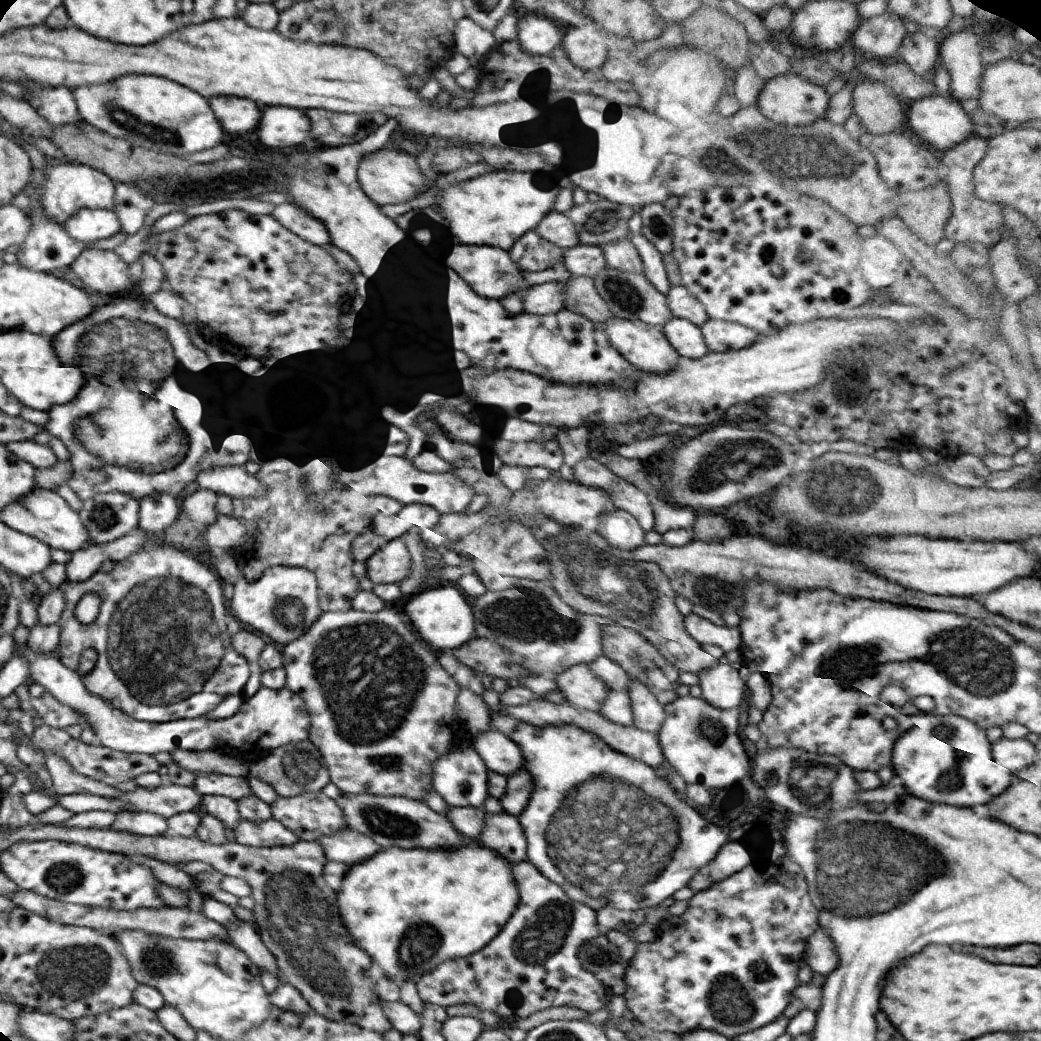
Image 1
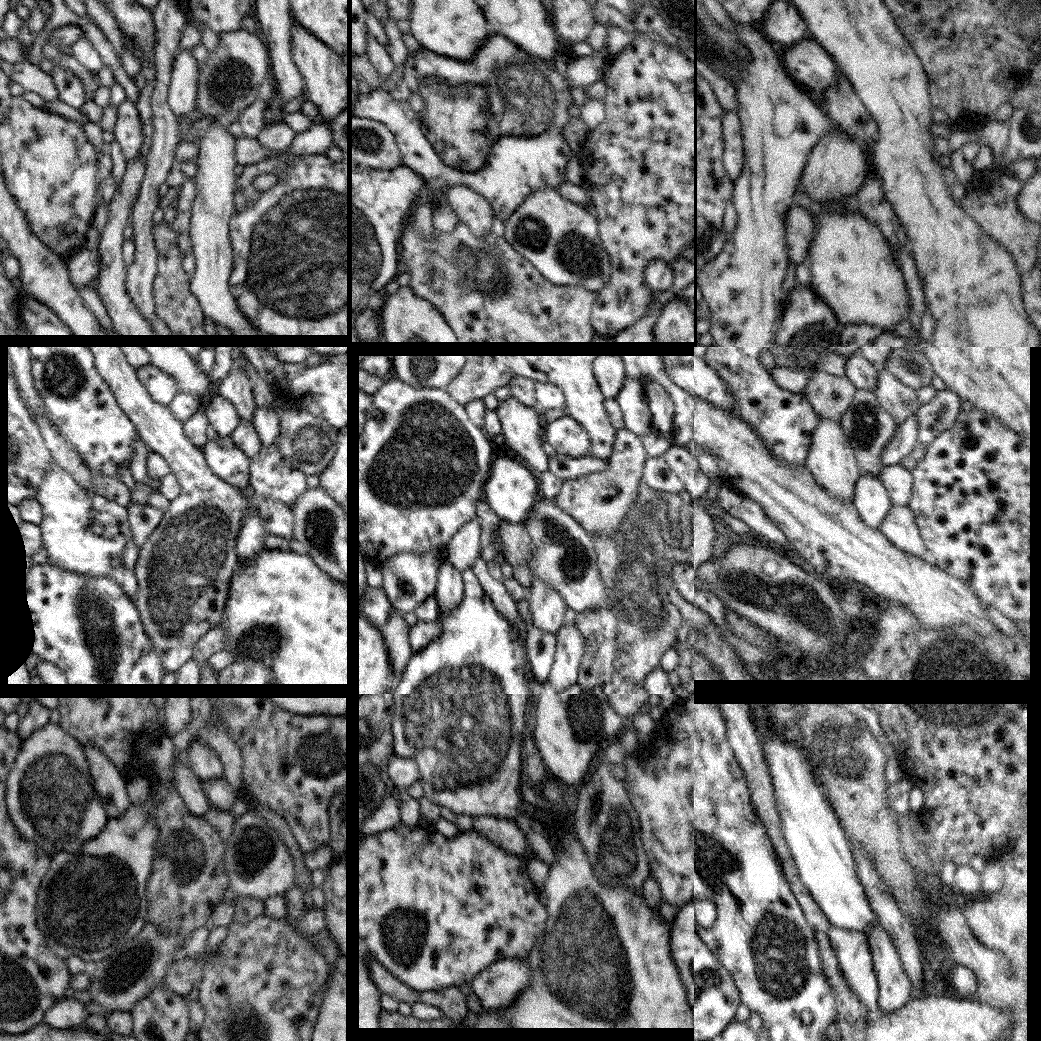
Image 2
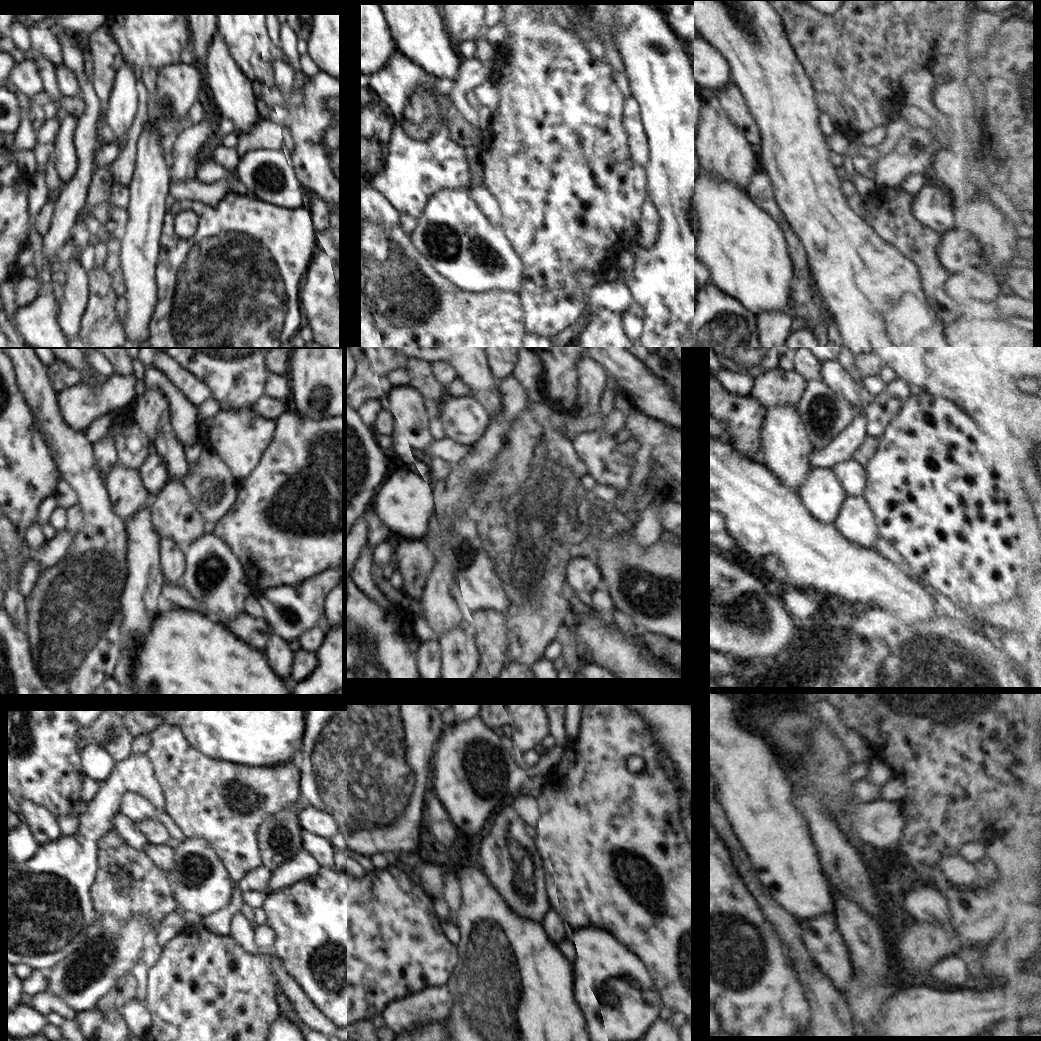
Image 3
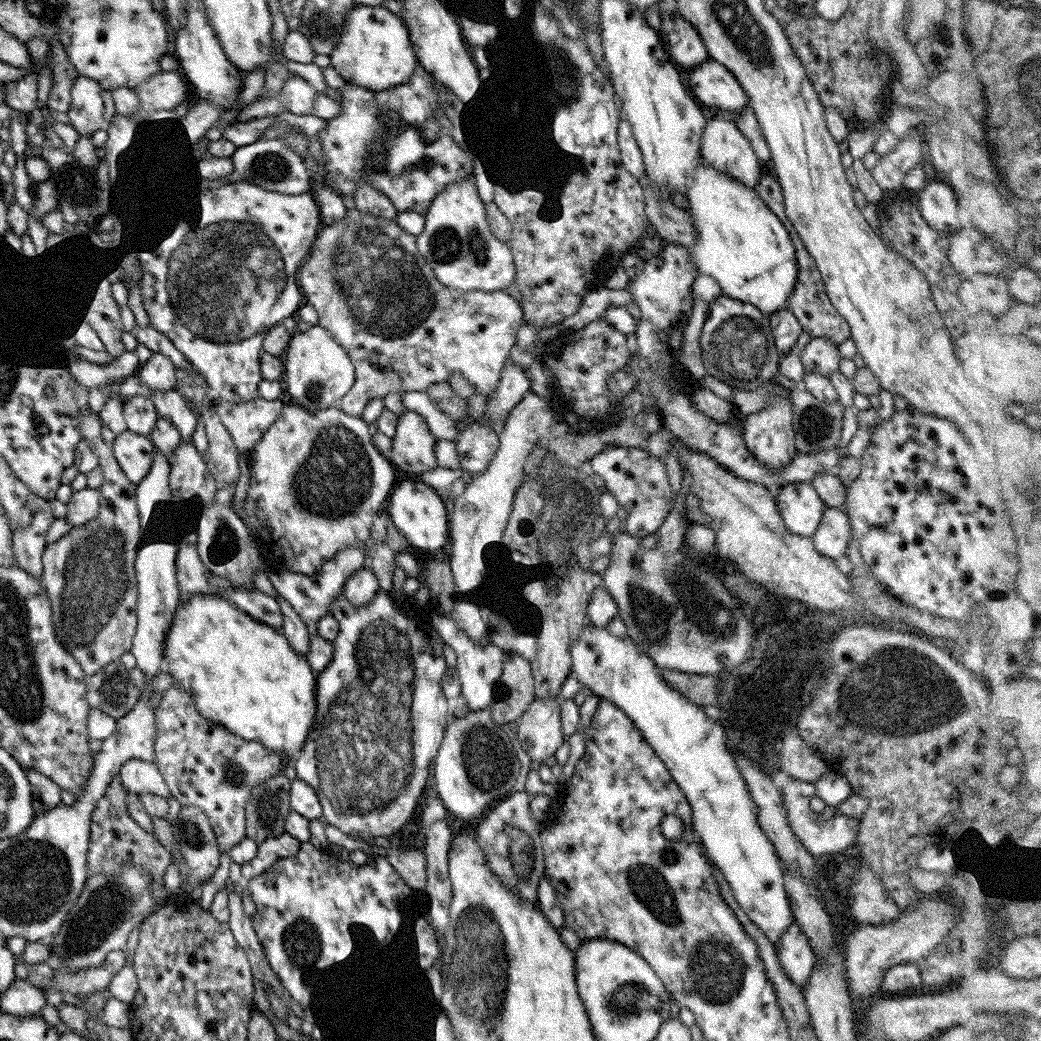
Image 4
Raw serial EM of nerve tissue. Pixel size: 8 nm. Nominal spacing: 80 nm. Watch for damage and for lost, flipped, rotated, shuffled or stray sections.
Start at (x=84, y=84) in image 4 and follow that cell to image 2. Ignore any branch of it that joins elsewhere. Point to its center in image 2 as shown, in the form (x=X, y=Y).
(x=183, y=95)

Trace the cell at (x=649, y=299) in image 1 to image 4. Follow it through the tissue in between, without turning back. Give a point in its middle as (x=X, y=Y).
(x=818, y=426)

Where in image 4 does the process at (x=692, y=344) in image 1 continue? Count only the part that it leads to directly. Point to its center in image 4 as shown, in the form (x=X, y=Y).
(x=802, y=508)

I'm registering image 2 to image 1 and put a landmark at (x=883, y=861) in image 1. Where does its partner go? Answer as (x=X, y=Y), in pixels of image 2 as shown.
(x=601, y=975)

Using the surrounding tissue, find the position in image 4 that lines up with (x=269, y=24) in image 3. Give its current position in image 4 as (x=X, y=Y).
(x=278, y=38)

